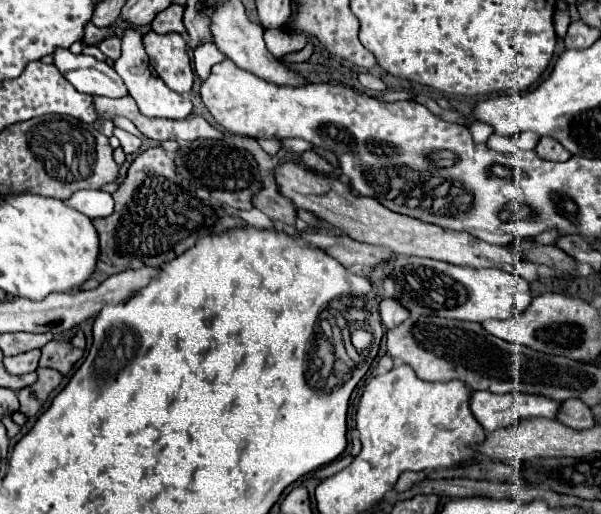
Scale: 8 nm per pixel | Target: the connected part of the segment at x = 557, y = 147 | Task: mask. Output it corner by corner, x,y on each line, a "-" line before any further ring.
543,136
543,138
539,140
535,152
537,152
537,156
543,158
543,160
563,162
563,160
571,158
571,154
569,154
569,152
567,152
559,142
557,142
557,140
553,140
553,138
549,138
549,136

